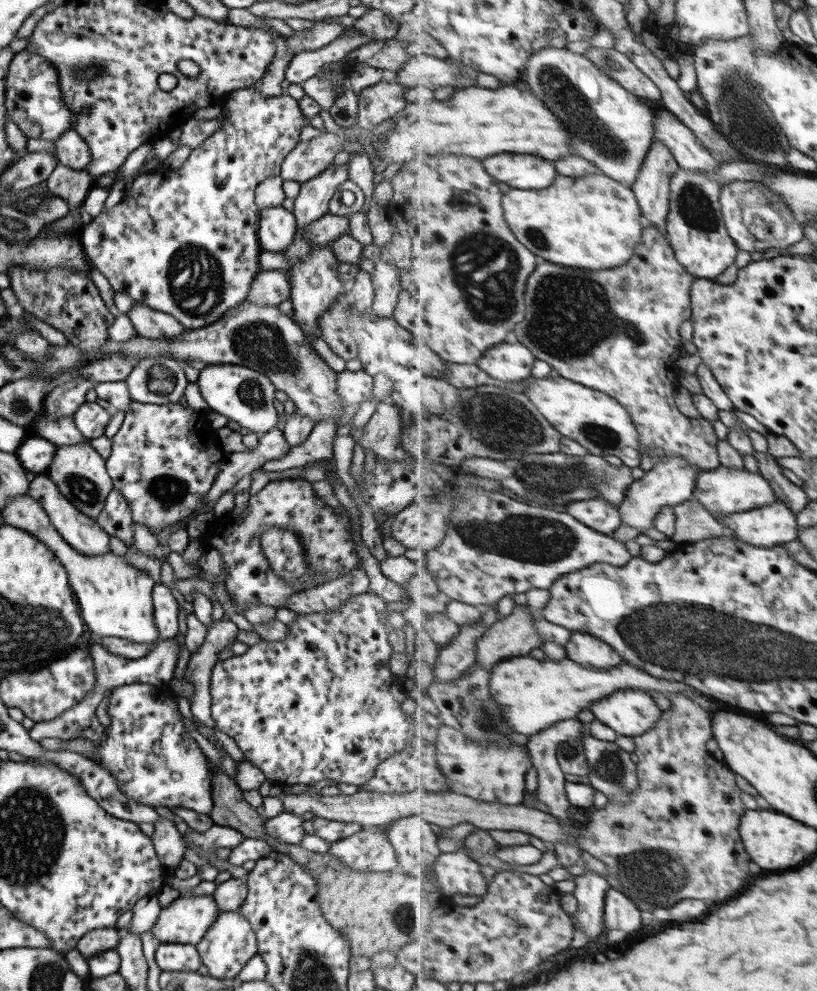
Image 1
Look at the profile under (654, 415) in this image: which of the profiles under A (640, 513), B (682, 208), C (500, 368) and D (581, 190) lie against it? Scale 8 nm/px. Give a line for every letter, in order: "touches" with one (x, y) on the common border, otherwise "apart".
A: touches (676, 455)
B: touches (678, 259)
C: touches (526, 347)
D: touches (603, 269)

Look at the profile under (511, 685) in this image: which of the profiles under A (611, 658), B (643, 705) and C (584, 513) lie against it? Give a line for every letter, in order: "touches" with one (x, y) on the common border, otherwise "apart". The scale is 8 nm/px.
A: touches (593, 666)
B: touches (619, 689)
C: apart

